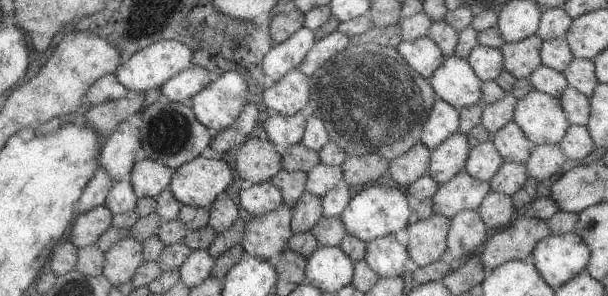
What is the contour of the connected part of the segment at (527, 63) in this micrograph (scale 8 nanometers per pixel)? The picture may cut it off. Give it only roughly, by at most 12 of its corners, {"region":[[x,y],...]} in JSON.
{"region":[[535,33],[499,47],[502,69],[526,78],[540,64]]}

